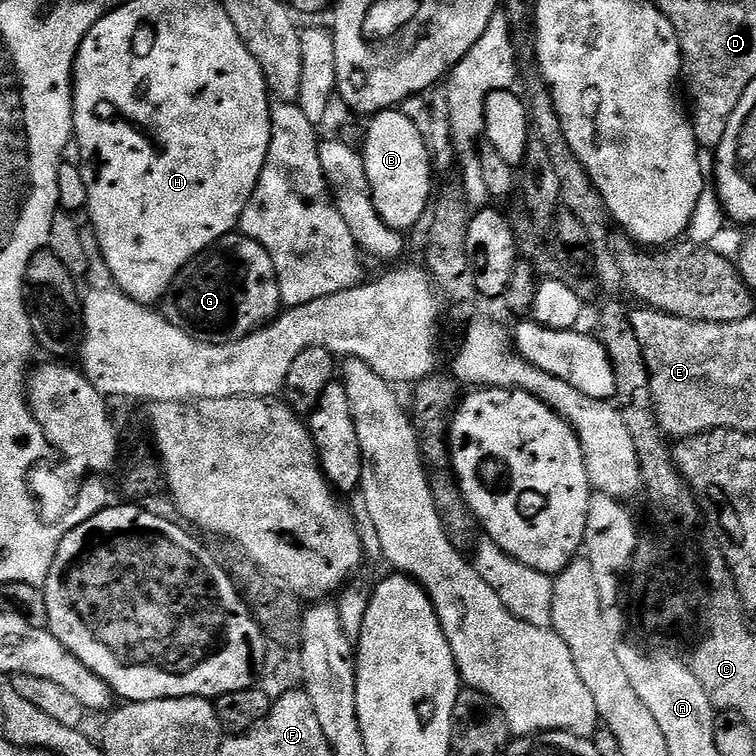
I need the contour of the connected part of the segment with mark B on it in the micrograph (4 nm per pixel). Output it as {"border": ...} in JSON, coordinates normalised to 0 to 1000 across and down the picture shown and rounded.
{"border":[[[529,146],[497,149],[491,155],[485,172],[487,181],[479,205],[495,272],[511,299],[516,299],[522,307],[538,308],[550,298],[553,288],[558,288],[574,259],[574,213],[569,205],[566,187],[558,183],[553,167],[548,167],[548,161],[542,161],[542,156],[537,156]]]}

